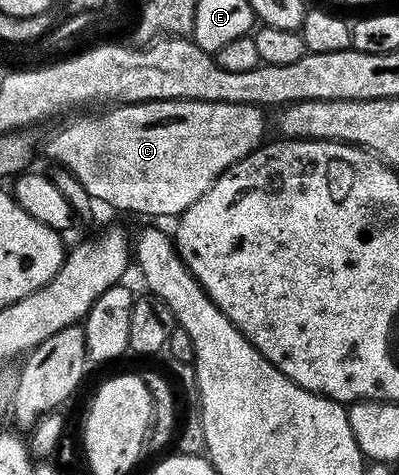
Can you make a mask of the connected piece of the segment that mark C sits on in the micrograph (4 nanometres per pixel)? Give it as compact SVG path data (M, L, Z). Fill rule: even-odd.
M152 99L149 103L129 103L126 105L112 106L112 111L107 111L104 115L91 115L88 119L75 119L68 127L63 127L47 143L47 155L51 159L59 162L58 166L64 171L73 173L81 185L91 194L92 200L108 203L111 207L116 207L119 211L132 211L135 215L172 215L178 217L182 215L197 197L201 197L217 181L221 172L227 171L237 161L241 161L250 151L260 146L264 138L263 130L267 123L263 120L264 108L253 105L241 105L240 103L210 103L209 101L197 101L196 99Z

